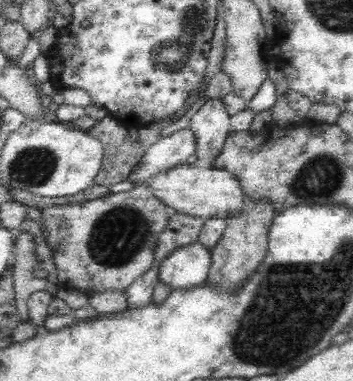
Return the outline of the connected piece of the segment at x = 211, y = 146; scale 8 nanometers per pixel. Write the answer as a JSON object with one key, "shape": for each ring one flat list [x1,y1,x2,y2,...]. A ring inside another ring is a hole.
{"shape":[[208,100,192,116,190,130,196,136,196,168,214,168,228,134,232,134,230,114,224,106,224,100]]}

